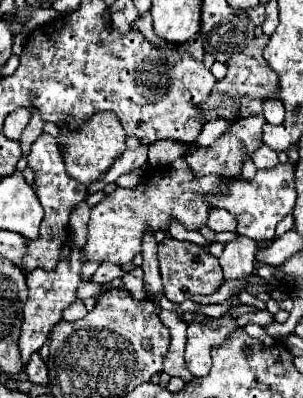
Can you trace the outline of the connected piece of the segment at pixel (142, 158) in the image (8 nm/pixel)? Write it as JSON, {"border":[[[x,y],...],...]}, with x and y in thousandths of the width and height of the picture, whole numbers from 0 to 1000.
{"border":[[[465,364],[452,369],[446,379],[439,374],[419,374],[399,394],[380,399],[380,410],[347,430],[347,440],[307,460],[287,465],[287,485],[314,485],[314,480],[333,480],[353,460],[373,460],[386,455],[406,435],[426,435],[439,425],[459,425],[485,410],[485,364]]]}

